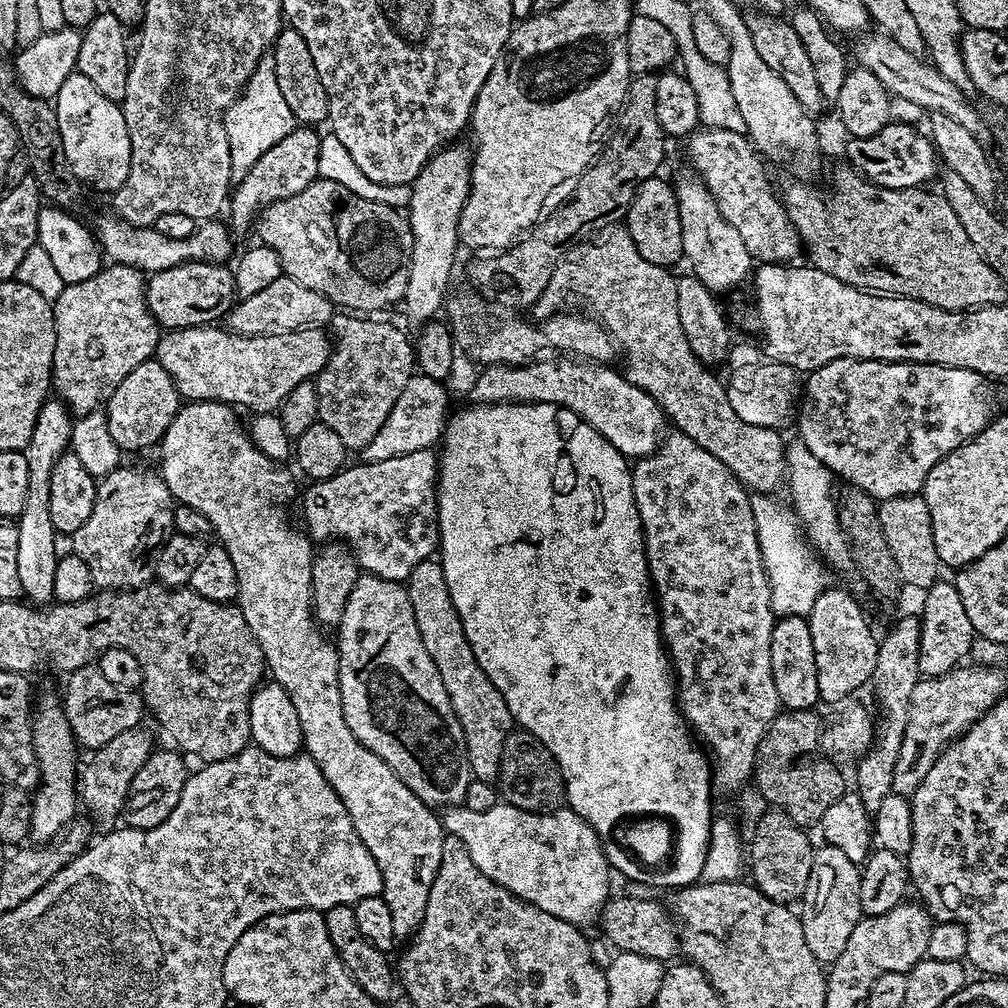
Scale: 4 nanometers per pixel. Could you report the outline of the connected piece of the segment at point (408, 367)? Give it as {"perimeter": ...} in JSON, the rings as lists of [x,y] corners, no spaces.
{"perimeter":[[[336,314],[330,321],[330,336],[334,341],[332,353],[328,356],[326,366],[317,376],[314,383],[318,390],[319,423],[330,426],[338,438],[342,438],[345,448],[362,450],[374,439],[374,434],[382,430],[382,422],[390,410],[394,410],[394,402],[398,402],[398,394],[402,394],[408,385],[408,379],[414,375],[414,344],[400,328],[380,320],[384,318],[365,318],[360,314]]]}

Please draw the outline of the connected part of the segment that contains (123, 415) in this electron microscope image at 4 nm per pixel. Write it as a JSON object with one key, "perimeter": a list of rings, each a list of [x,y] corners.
{"perimeter":[[[154,358],[147,360],[142,362],[142,366],[130,370],[130,374],[122,378],[118,390],[114,390],[114,394],[108,399],[106,415],[110,434],[121,453],[140,452],[143,448],[155,449],[166,434],[170,422],[174,422],[180,407],[182,397],[170,374],[166,374],[166,370],[162,370],[162,366]]]}

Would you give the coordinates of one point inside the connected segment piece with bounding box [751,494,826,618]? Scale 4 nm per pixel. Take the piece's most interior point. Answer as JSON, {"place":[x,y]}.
{"place":[795,578]}

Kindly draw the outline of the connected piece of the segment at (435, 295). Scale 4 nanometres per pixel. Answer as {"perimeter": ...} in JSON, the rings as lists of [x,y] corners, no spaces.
{"perimeter":[[[452,142],[443,150],[433,154],[428,160],[427,166],[418,174],[418,178],[411,183],[412,197],[406,207],[408,225],[414,234],[414,258],[410,262],[410,282],[406,282],[406,294],[402,301],[402,308],[405,308],[414,319],[419,322],[428,322],[433,319],[436,311],[443,309],[446,304],[446,297],[449,295],[448,279],[452,276],[452,267],[456,264],[456,248],[461,247],[460,243],[460,215],[462,206],[470,194],[472,185],[472,157],[473,153],[468,152],[460,145],[460,142]]]}

